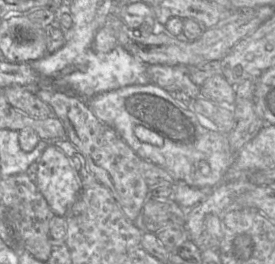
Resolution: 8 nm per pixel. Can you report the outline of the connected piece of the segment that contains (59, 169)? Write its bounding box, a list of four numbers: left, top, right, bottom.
[36,143,82,217]

